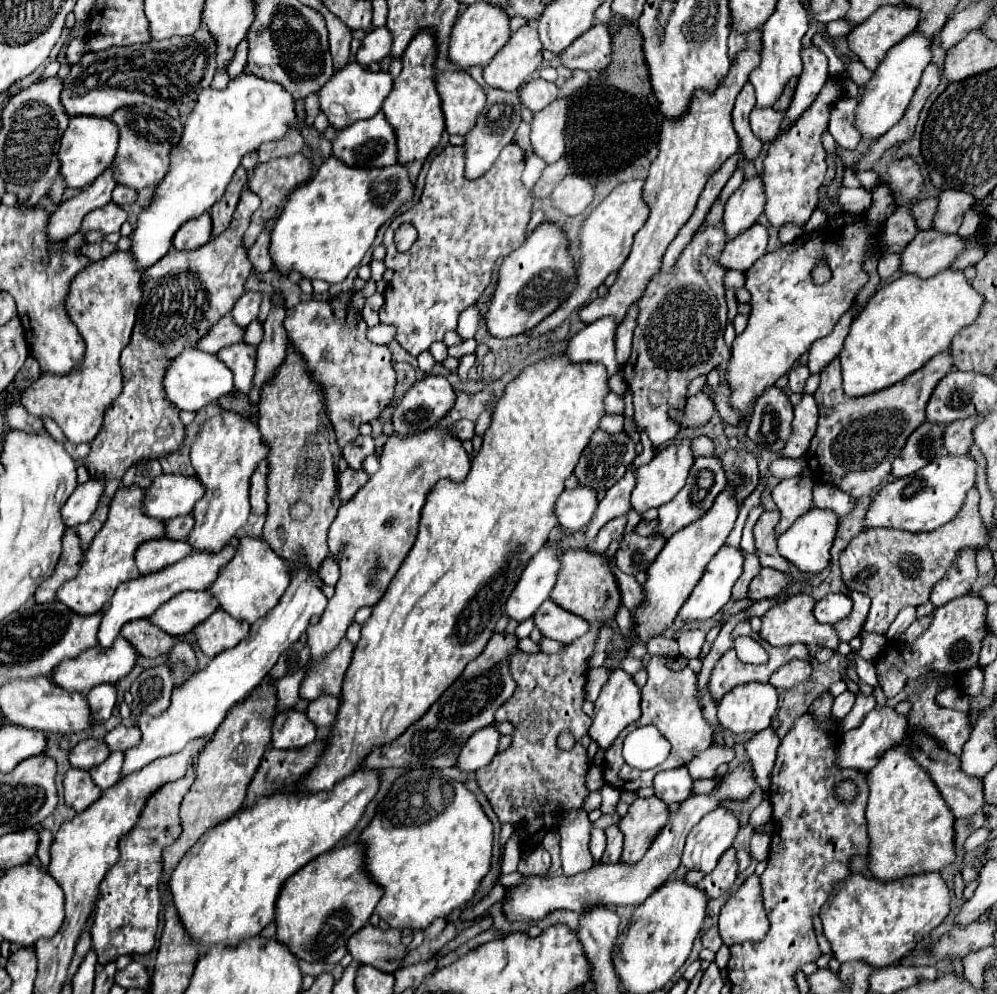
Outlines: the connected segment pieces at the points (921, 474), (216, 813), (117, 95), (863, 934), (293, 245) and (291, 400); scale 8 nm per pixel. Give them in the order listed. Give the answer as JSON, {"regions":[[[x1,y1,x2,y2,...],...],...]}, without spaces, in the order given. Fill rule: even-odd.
{"regions":[[[944,454,918,470,918,474,910,474,906,478,894,480,892,484,884,486,866,516,866,526,868,528,878,528,878,526,890,526,890,528,900,528,900,530,910,530,910,532,930,532,946,522,950,522,962,508,968,492,976,488,978,482,978,472,980,466,972,458,972,454,962,454,962,456,952,456]],[[270,678,262,680,262,686,252,692,246,700,240,702,240,706,234,706,230,714,222,720,222,726,214,732,206,748,202,750,198,762,196,762,196,780,190,788,190,792,182,800,180,808,180,824,182,834,180,838,166,846,162,852,162,878,168,882,172,876,172,870,182,860,182,856,198,842,198,838,212,826,216,826,220,820,232,816,236,810,242,808,246,800,246,788,252,780,260,758,270,744,270,728,272,728,272,716,276,708,274,688,270,684]],[[202,26,192,36,172,36,146,44,110,46,100,52,88,52,72,66,64,80,62,104,70,116,90,114,106,118,120,108,138,104,148,104,158,110,194,104,216,74,216,48,216,38]],[[938,872,918,874,892,882,868,880,862,874,850,874,846,882,834,886,830,898,820,910,824,936,832,944,838,962,864,960,874,968,896,964,916,942,932,932,950,912,950,890]],[[330,156,312,176,310,182,298,186,286,200,286,206,270,234,270,256,282,274,290,270,300,272,308,280,326,280,328,284,342,282,354,266,360,264,366,250,372,246,378,228,390,222,396,212,406,206,414,196,416,184,410,180,408,166,396,162,384,168,356,168,346,166,338,158]],[[288,342,282,366,260,390,258,410,258,428,270,446,264,540,270,542,278,556,286,558,290,568,294,568,294,556,298,552,306,554,310,568,318,568,318,564,328,556,326,534,340,508,338,462,342,458,342,450,336,442,328,414,324,416,324,388,314,380,306,368,306,360,298,354,298,350,294,350,292,342],[298,498,304,498,312,506,312,512,306,520,290,518,288,508,290,504,296,504]]]}

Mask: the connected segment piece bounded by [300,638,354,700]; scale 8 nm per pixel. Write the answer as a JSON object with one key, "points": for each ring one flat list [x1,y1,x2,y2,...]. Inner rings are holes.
{"points":[[342,638,342,642,338,644,338,650,334,650,334,654,330,654,330,658,322,662,322,666,314,666,314,670,306,674,300,686,300,698,316,700,322,694,340,698,344,674,346,674,346,668,350,666,352,654,354,654,354,644]]}

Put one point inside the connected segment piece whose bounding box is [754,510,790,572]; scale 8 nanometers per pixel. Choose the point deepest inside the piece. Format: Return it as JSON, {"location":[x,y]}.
{"location":[765,530]}

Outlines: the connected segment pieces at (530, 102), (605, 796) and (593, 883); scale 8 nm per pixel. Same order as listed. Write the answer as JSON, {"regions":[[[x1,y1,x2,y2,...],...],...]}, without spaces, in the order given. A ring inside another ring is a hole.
{"regions":[[[534,78,530,82,526,82,520,90,518,90,520,100,528,106,528,110,532,114,540,112,542,108,546,108,556,96,558,96,558,86,552,82,546,82,542,78]],[[604,784,602,790,602,814,612,814,616,812,616,804,618,804,618,798,620,798,620,792,610,788,610,784]],[[738,766,734,772,730,772,722,786,718,788,716,794,698,794,698,796,690,796,686,802,682,802,680,810,670,814,670,822,666,824,666,828,660,830,658,838,652,842,652,846,648,848,646,856,636,862,636,864,626,864,626,862,618,862,618,864,594,864,590,870,580,872,576,876,552,876,552,878,540,878,540,876,530,876,528,882,524,886,512,886,510,896,506,896,506,914,510,920,524,920,524,922,532,922,532,920,540,920,544,918,548,912,552,910,574,910,574,912,582,912,582,910,590,910,596,906,640,906,656,888,660,888,668,876,680,866,680,856,684,850,684,842,688,832,694,828,694,824,700,822,700,818,704,814,708,814,710,810,714,810,716,806,720,806,722,800,730,798,730,800,744,800,752,794,754,790,754,782,750,776,750,768,748,766]]]}

